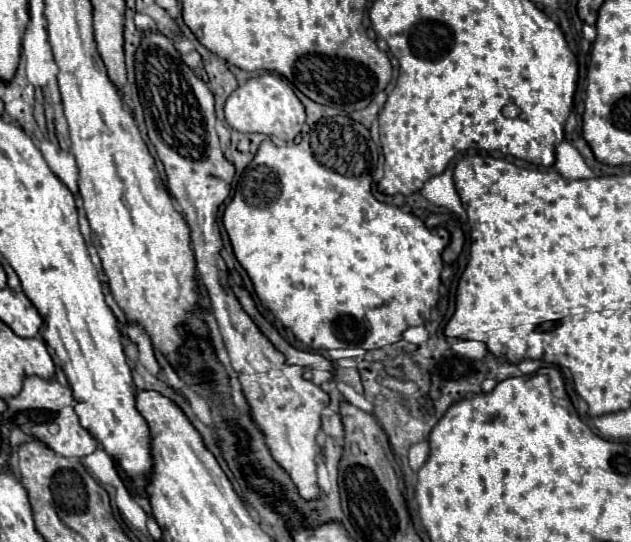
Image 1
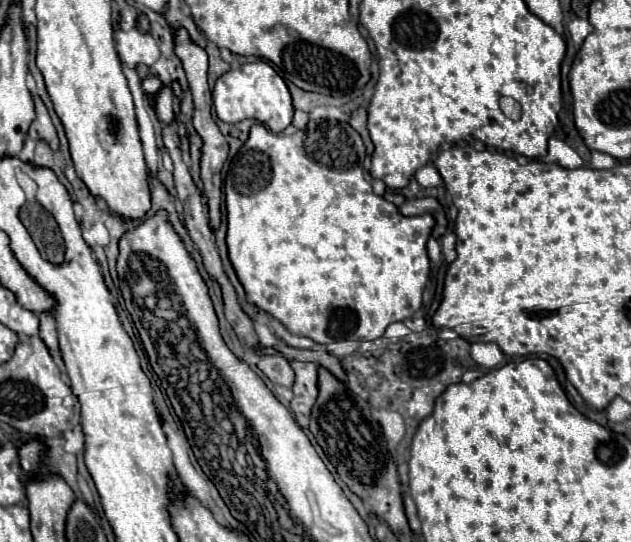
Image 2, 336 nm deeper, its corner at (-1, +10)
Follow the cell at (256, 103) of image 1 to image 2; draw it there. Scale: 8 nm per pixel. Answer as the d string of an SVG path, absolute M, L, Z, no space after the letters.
M263 60L243 64L237 70L225 72L213 88L213 106L219 120L237 124L245 118L259 120L271 132L283 132L293 120L293 102L283 78Z

